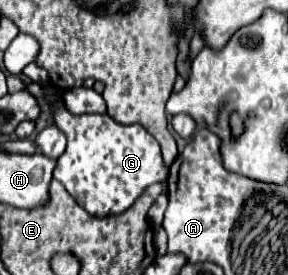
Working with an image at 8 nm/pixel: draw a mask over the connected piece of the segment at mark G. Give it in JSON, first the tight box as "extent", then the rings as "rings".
{"extent":[44,86,168,218],"rings":[[[44,86],[44,90],[44,100],[52,108],[54,126],[66,134],[68,142],[54,168],[54,178],[64,184],[88,214],[96,218],[122,214],[148,186],[166,180],[168,168],[164,166],[160,146],[140,124],[124,126],[108,114],[76,116],[66,108],[62,96],[52,92],[48,86]]]}

